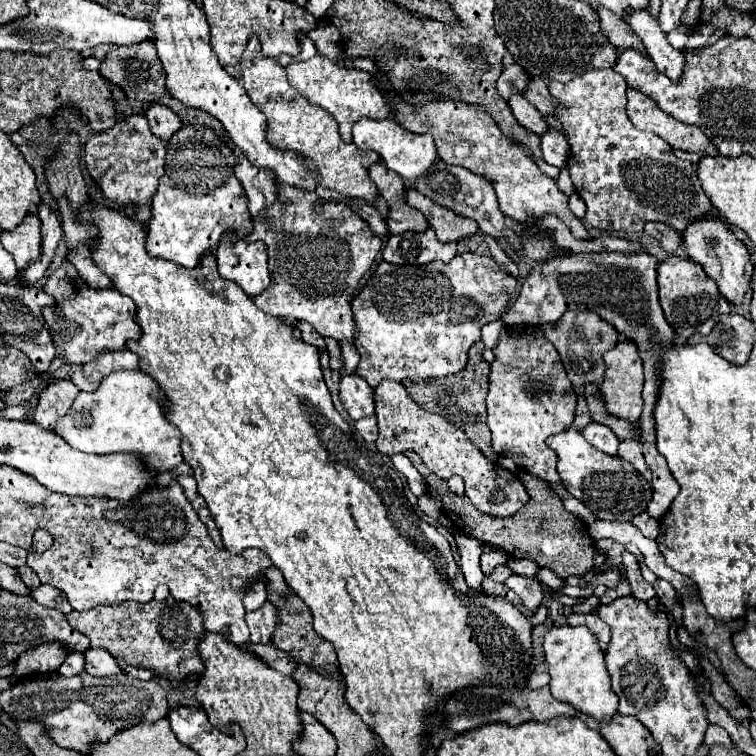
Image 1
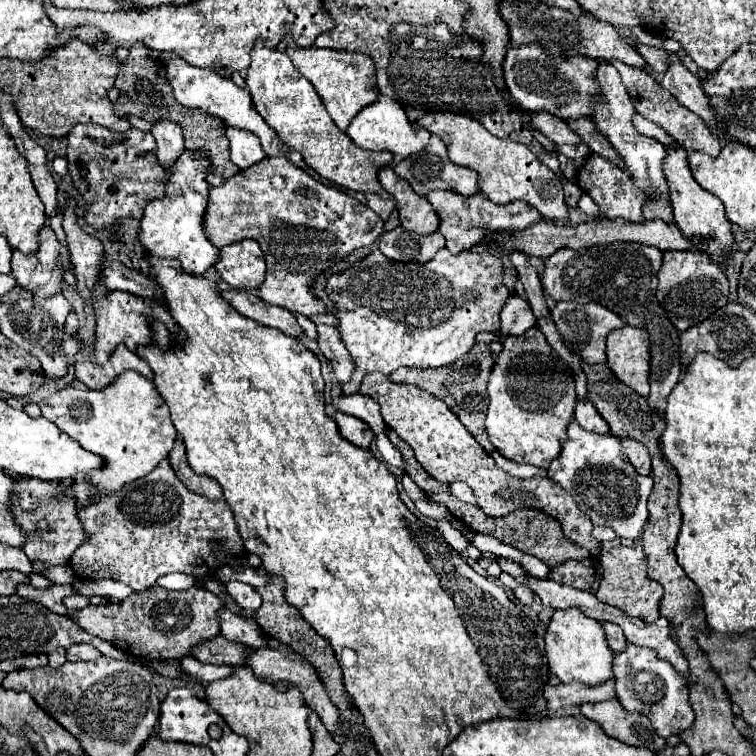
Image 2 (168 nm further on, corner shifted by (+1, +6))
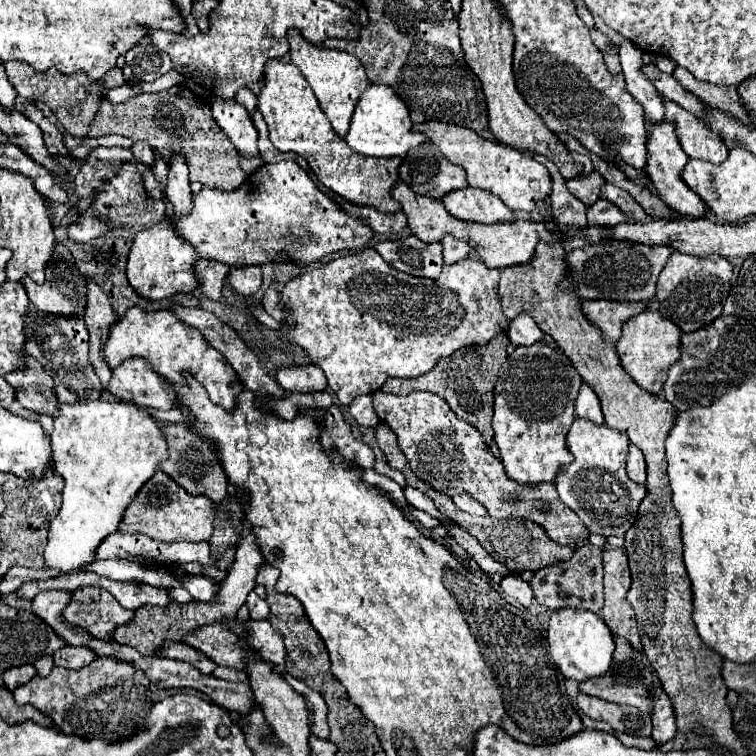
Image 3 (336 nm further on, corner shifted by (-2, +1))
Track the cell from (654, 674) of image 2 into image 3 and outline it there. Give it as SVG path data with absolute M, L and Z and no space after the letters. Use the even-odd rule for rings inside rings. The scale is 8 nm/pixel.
M663 689L653 691L653 739L657 743L667 743L675 737L677 733L677 723L675 723L675 711L671 707L671 699L663 693Z

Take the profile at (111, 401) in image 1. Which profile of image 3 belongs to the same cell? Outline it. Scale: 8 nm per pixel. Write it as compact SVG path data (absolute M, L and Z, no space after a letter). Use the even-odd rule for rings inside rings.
M97 399L97 401L79 401L79 403L63 403L59 405L59 417L55 419L55 429L51 433L51 459L53 459L53 467L55 467L55 473L61 475L65 479L65 487L61 491L63 495L63 503L61 503L61 509L57 513L57 517L49 523L49 537L47 537L47 545L45 545L45 551L43 551L43 559L45 559L45 567L47 569L57 569L59 573L75 573L75 571L81 571L83 567L91 565L95 561L95 553L97 553L97 547L101 545L101 541L105 537L109 537L111 533L117 533L119 531L119 523L125 515L125 509L129 507L131 499L137 495L137 491L143 487L143 483L147 483L147 479L155 473L155 469L159 467L159 463L167 457L167 443L165 443L165 437L159 429L159 423L143 409L143 407L137 407L133 403L111 403L111 401L105 401L105 399Z

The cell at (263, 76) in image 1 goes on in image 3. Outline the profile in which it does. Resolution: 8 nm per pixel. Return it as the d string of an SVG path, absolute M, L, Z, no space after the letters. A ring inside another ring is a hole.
M271 59L265 65L265 81L257 101L265 123L269 125L269 139L279 151L305 157L317 179L345 201L355 205L369 205L381 213L397 213L399 203L391 197L391 189L399 181L397 171L403 159L373 159L357 155L333 131L327 115L321 111L319 101L313 95L313 89L293 63L281 63L277 59Z

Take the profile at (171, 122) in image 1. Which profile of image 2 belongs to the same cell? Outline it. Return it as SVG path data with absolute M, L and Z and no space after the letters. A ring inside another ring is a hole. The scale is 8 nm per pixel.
M154 122L152 136L156 140L158 162L162 162L164 168L170 168L184 150L184 138L180 126L176 122Z

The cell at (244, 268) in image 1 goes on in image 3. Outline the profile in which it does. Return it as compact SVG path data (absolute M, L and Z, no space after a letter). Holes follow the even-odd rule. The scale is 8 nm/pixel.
M251 265L251 267L231 267L229 271L229 285L239 293L239 295L253 295L261 287L261 269Z

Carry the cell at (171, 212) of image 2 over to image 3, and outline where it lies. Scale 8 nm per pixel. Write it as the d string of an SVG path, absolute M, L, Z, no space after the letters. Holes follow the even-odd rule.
M169 219L137 233L129 251L129 285L139 297L145 297L149 301L161 301L173 297L175 293L191 293L197 287L197 277L193 275L193 261L197 259L195 249L189 247L189 243L173 231L173 223L175 219Z

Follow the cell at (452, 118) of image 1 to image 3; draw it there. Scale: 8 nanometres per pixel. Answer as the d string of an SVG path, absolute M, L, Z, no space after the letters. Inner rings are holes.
M429 121L415 125L415 129L429 137L439 147L445 159L449 159L455 165L461 165L467 171L467 183L471 187L481 187L495 193L513 211L531 213L537 201L547 199L547 195L551 193L551 177L547 169L541 163L537 163L529 153L519 153L517 149L511 149L507 145L483 139L471 129L453 123Z

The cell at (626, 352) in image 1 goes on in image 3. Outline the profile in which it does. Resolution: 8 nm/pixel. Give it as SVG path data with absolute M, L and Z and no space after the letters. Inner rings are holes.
M645 309L643 313L627 319L623 325L623 335L617 341L617 351L623 369L635 379L635 383L651 393L661 393L667 379L669 367L681 357L681 329L665 319L657 309Z

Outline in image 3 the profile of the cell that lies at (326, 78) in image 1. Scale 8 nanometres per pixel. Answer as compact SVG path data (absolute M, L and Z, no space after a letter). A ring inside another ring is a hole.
M289 29L287 31L287 41L289 41L289 47L291 47L289 49L291 63L297 65L301 69L301 73L305 75L305 79L309 81L309 85L315 91L315 97L319 99L319 105L325 111L325 115L329 117L335 133L339 137L345 137L347 129L349 129L349 123L351 123L351 117L353 117L357 95L361 95L361 91L365 91L365 87L369 85L369 79L365 75L363 65L351 53L325 49L323 45L309 43L301 35L299 29Z

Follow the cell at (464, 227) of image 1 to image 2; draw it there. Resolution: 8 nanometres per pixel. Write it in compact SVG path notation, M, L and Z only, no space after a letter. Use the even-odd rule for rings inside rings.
M434 190L426 194L426 198L432 204L434 212L440 216L438 232L446 238L446 248L452 254L460 254L462 250L468 250L470 246L482 242L488 236L488 232L502 232L502 230L516 232L516 230L526 230L536 222L542 222L542 214L538 214L538 210L534 210L526 202L510 202L506 206L500 206L484 198L482 194L474 198L466 198L448 190Z

